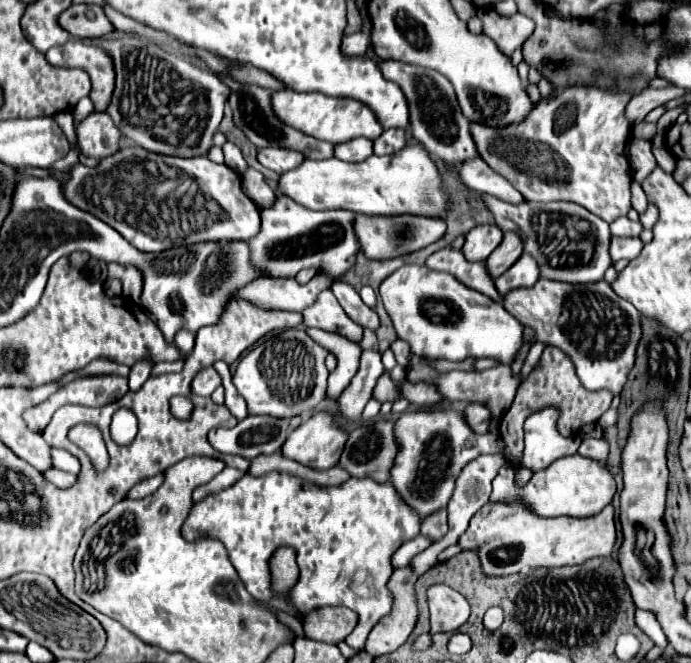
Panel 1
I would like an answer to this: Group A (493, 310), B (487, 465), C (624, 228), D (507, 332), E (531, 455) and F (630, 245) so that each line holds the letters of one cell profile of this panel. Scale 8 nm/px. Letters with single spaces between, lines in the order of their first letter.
A D
B
C
E
F

